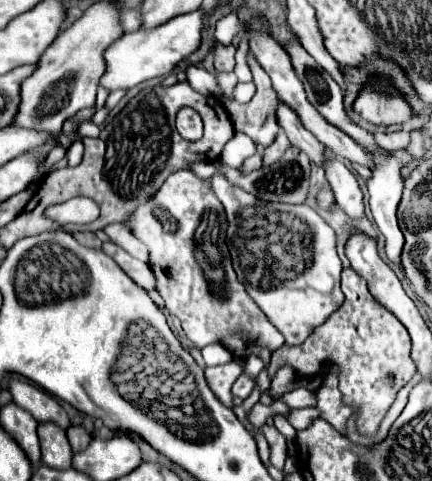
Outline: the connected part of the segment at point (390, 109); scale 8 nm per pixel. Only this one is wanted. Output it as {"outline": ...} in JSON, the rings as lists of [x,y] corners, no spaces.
{"outline":[[[362,89],[352,105],[352,111],[362,119],[384,127],[412,119],[412,109],[400,93],[396,93],[396,97],[392,97],[390,101],[384,101],[376,93]]]}

